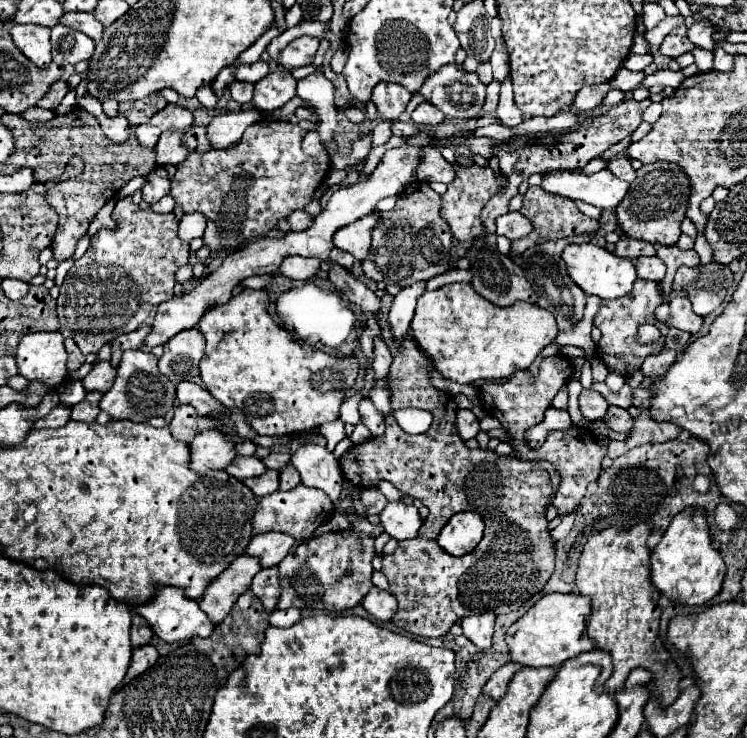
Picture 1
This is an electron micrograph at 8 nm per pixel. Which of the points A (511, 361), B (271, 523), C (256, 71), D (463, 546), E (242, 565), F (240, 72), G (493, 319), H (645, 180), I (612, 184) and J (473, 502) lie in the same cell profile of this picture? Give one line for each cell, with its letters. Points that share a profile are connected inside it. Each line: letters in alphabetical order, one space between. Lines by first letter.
A G
B
C F
D
E
H
I
J

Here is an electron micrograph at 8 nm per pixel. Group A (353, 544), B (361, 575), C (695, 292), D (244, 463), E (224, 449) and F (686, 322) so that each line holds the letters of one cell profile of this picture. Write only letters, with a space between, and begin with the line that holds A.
A B
C
D
E
F

